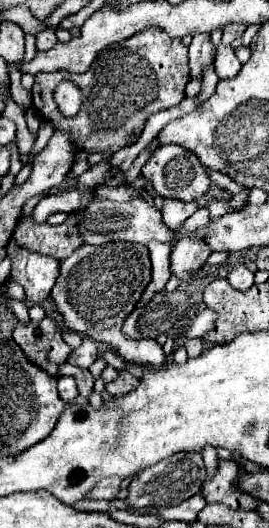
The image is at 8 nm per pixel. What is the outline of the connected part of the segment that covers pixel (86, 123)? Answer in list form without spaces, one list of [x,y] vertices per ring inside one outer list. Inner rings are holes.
[[[157,27],[145,29],[117,45],[107,47],[105,51],[101,51],[97,55],[97,59],[93,61],[93,65],[89,67],[89,71],[75,75],[69,71],[53,71],[53,73],[37,73],[35,77],[35,85],[33,85],[33,107],[47,119],[51,121],[51,125],[55,127],[55,131],[69,131],[73,135],[73,143],[77,143],[77,147],[81,147],[81,151],[85,153],[107,153],[109,157],[113,153],[117,153],[119,149],[131,145],[131,137],[135,133],[141,133],[145,127],[145,121],[149,119],[149,115],[159,113],[163,109],[169,109],[177,103],[183,101],[185,97],[185,87],[189,83],[189,57],[187,57],[187,47],[181,45],[177,39],[171,39],[167,33],[163,33]],[[63,79],[73,79],[73,83],[77,83],[77,87],[81,87],[81,93],[87,100],[82,104],[81,109],[74,118],[67,118],[59,113],[59,107],[53,99],[53,91],[57,87],[59,81]],[[93,85],[99,85],[101,91],[91,91]]]

